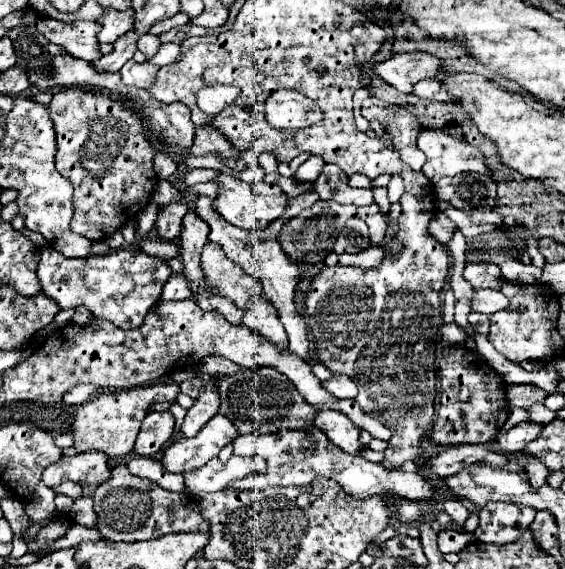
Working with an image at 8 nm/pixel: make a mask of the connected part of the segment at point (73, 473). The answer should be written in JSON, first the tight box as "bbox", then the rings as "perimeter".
{"bbox":[42,452,110,488],"perimeter":[[[82,452],[78,456],[64,456],[64,460],[48,466],[42,474],[42,481],[49,488],[65,481],[82,484],[100,484],[108,480],[110,466],[108,456],[100,452]]]}

